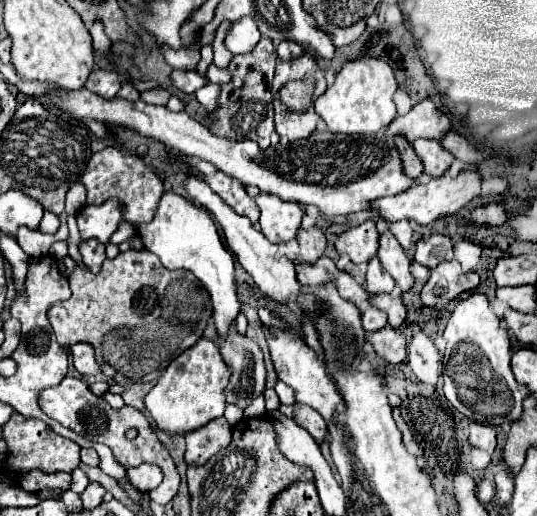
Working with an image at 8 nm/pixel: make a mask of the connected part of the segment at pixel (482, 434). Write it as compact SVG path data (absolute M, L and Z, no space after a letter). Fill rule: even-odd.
M471 421L469 423L469 443L473 447L485 449L489 455L493 455L495 451L495 429L489 425L481 425Z

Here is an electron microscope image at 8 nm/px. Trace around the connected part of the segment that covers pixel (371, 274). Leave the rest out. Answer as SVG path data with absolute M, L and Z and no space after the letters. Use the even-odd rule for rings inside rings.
M371 259L369 267L367 267L367 281L365 281L365 289L371 295L377 293L391 293L395 287L393 277L389 277L389 273L385 273L385 269L381 269L381 261Z

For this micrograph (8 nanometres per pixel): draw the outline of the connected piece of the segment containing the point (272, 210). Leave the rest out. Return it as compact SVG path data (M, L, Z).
M261 193L255 201L261 209L261 231L271 243L287 243L297 237L305 215L299 203L281 201L281 197L269 193Z

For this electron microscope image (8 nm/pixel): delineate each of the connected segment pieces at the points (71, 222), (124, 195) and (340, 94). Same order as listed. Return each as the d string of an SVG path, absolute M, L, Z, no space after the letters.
M69 217L69 219L67 219L67 225L69 225L69 239L67 239L67 243L69 243L69 255L71 255L81 267L87 268L81 262L81 255L79 255L79 241L81 241L81 237L79 237L79 231L77 231L75 217Z
M105 147L103 151L93 153L81 181L87 187L87 203L101 205L103 201L115 197L123 203L125 221L129 221L133 225L149 223L153 219L153 213L157 211L161 195L165 193L161 177L153 169L149 169L141 161L141 157L137 157L133 153L127 153L119 147Z
M361 57L343 65L335 83L319 99L315 99L315 111L321 113L321 119L333 133L375 135L379 129L389 125L393 117L397 117L397 107L393 101L395 91L397 81L393 77L393 69L383 59Z

